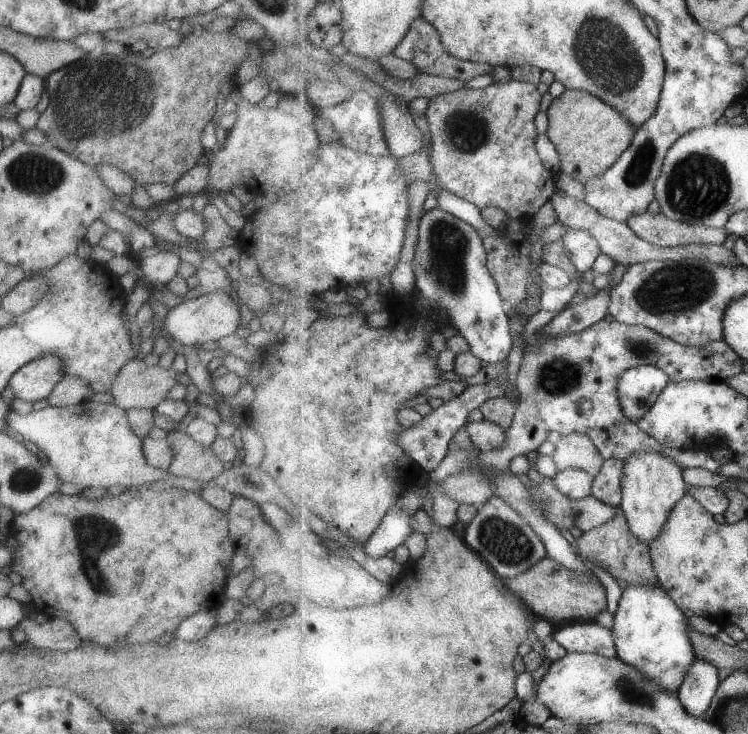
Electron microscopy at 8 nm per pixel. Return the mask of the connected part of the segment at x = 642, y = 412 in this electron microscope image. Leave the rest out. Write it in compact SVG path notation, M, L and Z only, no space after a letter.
M641 365L623 372L618 395L625 416L639 423L660 399L672 378L653 365Z

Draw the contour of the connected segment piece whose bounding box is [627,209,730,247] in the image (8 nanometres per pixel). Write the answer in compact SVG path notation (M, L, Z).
M660 209L658 214L647 212L632 217L627 223L643 240L660 247L680 247L697 243L722 245L730 233L725 227L707 228L683 221L674 221Z

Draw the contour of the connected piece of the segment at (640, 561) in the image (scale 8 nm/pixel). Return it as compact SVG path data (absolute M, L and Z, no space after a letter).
M620 510L618 516L612 518L607 524L594 528L592 531L583 532L575 541L584 559L604 569L615 580L625 582L627 586L647 585L651 582L662 584L660 580L657 580L650 544L633 534L623 510Z

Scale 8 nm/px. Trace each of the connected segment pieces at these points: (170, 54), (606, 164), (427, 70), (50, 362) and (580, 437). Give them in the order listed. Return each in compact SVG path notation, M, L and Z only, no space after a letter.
M195 25L176 47L155 50L148 58L131 52L126 56L110 55L99 50L87 53L77 62L48 74L45 79L49 92L48 105L34 127L41 130L49 146L61 149L86 165L111 165L129 174L141 186L151 182L173 185L205 154L200 134L205 124L215 116L219 85L224 80L232 84L233 74L248 55L248 44L242 35L235 38L231 30L216 33Z
M566 89L554 98L549 109L547 133L562 160L562 172L584 185L593 177L609 170L631 146L637 128L622 112L609 106L590 92Z
M423 15L412 22L405 38L394 48L393 53L399 58L414 62L421 73L459 79L466 83L476 76L492 73L495 68L491 63L478 63L453 56L445 48L440 30Z
M47 354L26 362L8 380L14 398L31 403L45 400L53 386L64 376L62 362L57 355Z
M583 433L562 435L552 455L559 471L583 469L594 478L601 472L606 461L593 440Z

